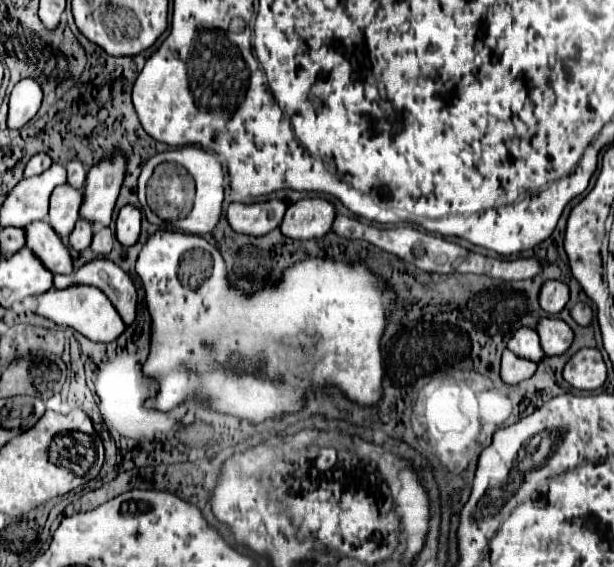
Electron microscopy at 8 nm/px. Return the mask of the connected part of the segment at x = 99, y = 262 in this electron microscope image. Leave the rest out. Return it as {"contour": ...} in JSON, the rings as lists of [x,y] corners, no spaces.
{"contour":[[[94,258],[86,262],[82,268],[78,268],[72,276],[62,276],[62,274],[54,276],[56,288],[66,288],[70,284],[90,284],[90,286],[100,288],[116,306],[124,324],[130,326],[134,322],[136,306],[138,306],[138,294],[136,294],[134,282],[112,260]]]}

